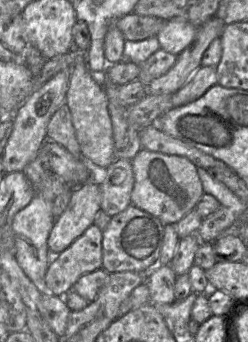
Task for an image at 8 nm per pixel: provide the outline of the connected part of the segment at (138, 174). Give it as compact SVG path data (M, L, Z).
M141 148L131 163L135 178L131 204L155 216L165 226L177 223L194 210L204 194L198 168L185 157Z

